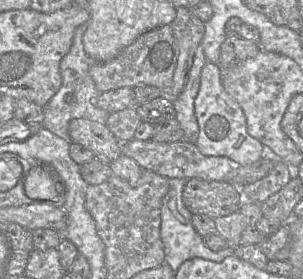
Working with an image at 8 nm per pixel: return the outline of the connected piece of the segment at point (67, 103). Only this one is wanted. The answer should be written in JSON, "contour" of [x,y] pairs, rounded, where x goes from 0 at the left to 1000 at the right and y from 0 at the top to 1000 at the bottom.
{"contour":[[[287,82],[251,100],[238,165],[198,219],[205,305],[145,387],[139,455],[211,502],[231,502],[224,452],[234,430],[281,423],[347,444],[363,412],[353,398],[317,380],[330,330],[320,323],[294,258],[307,219],[277,183],[271,140],[284,100]]]}

